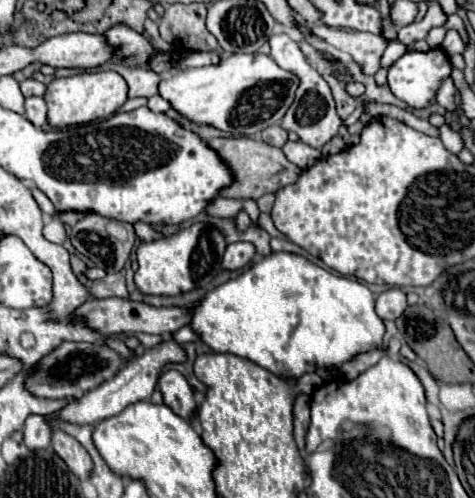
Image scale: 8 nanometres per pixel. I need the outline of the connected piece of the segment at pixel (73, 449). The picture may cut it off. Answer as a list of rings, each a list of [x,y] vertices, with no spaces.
[[[56,430],[52,436],[52,448],[68,464],[70,472],[76,474],[82,482],[90,478],[94,462],[90,458],[88,450],[82,448],[82,444],[74,436],[66,434],[64,430]]]

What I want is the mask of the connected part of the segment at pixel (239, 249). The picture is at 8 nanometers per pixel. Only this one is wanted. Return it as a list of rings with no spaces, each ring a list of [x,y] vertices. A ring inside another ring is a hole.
[[[234,242],[228,244],[224,260],[222,260],[222,268],[224,270],[240,270],[246,264],[250,264],[256,256],[256,248],[250,242]]]

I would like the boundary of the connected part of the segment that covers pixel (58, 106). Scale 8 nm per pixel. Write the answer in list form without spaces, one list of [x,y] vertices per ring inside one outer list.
[[[84,72],[70,78],[54,78],[46,86],[44,100],[48,104],[48,124],[52,128],[66,128],[74,124],[86,124],[98,118],[110,118],[128,98],[126,82],[114,72]]]

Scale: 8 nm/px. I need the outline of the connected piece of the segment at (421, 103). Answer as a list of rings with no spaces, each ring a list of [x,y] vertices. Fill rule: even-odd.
[[[438,46],[430,48],[428,52],[406,50],[390,68],[388,68],[388,86],[396,98],[406,102],[414,110],[422,110],[436,102],[436,92],[446,78],[452,74],[452,62],[448,54]]]

